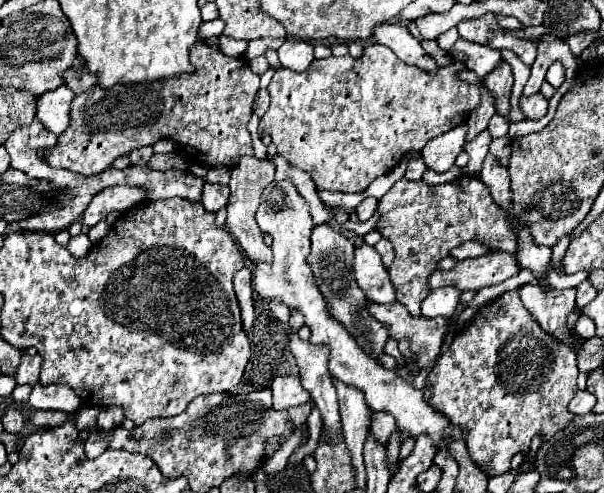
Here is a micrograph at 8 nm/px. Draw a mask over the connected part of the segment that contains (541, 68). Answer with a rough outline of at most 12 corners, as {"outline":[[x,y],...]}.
{"outline":[[543,34],[523,94],[539,92],[547,68],[557,60],[565,80],[575,82],[581,60],[573,58],[567,40]]}

